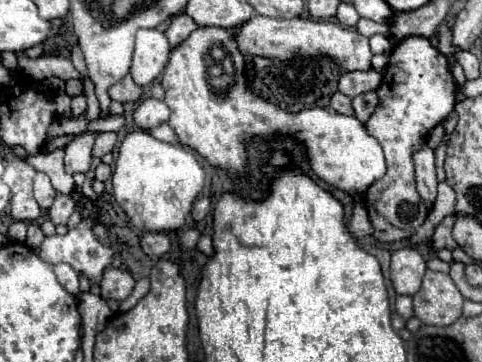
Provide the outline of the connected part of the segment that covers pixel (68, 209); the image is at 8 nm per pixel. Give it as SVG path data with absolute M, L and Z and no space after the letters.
M57 194L53 206L49 208L49 220L51 220L53 224L67 224L69 216L73 214L73 210L75 210L73 198L71 198L71 196Z

